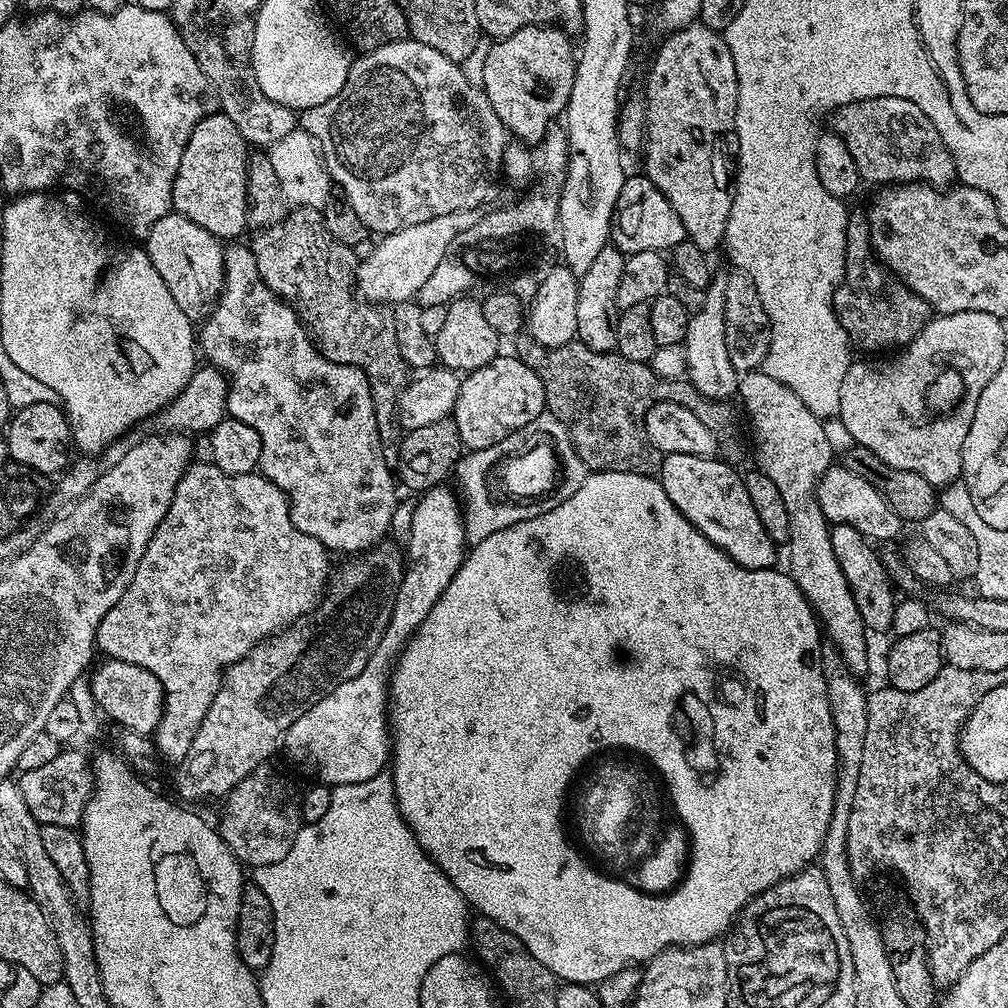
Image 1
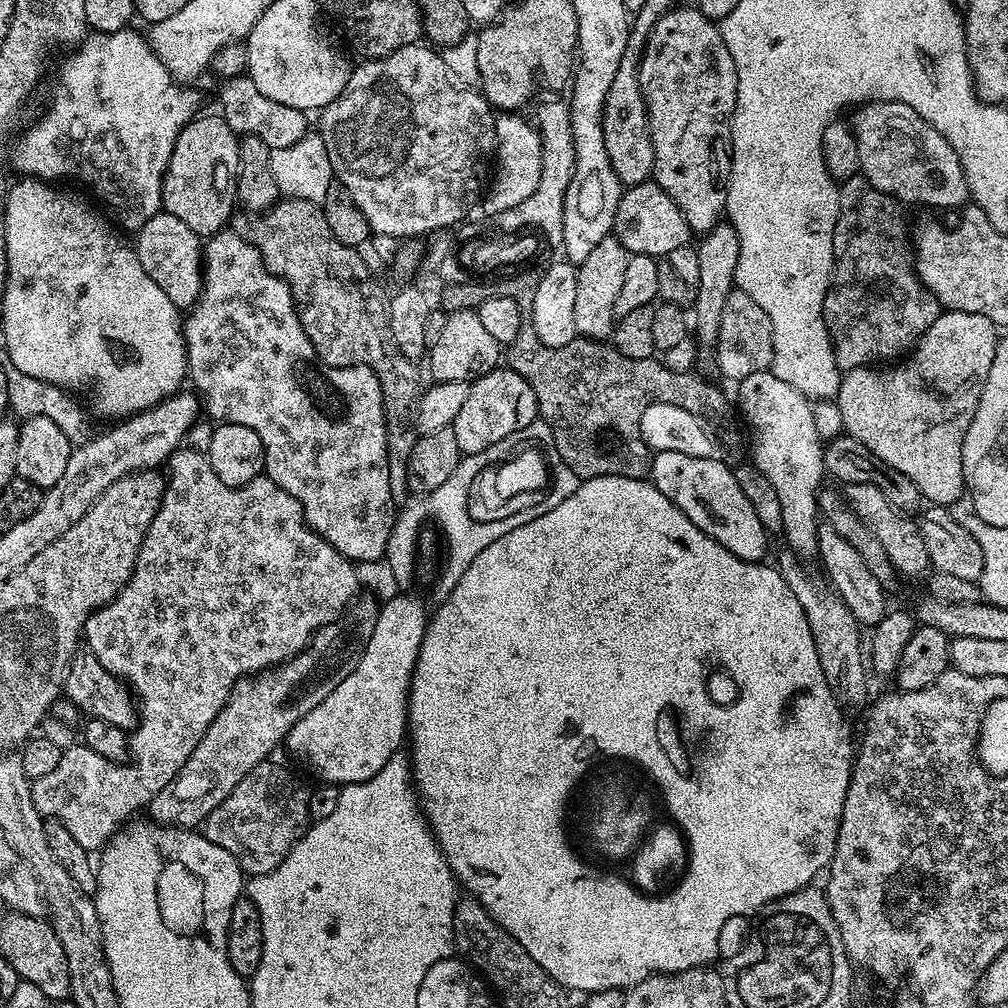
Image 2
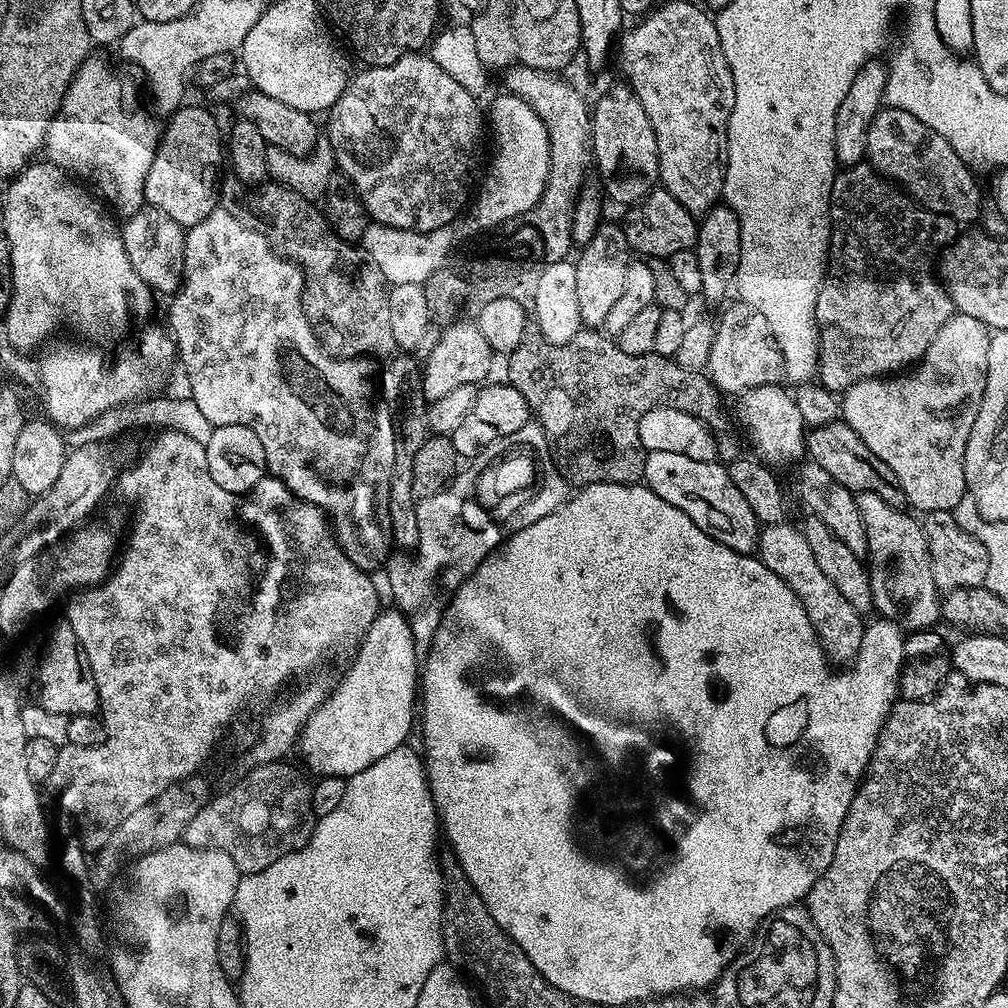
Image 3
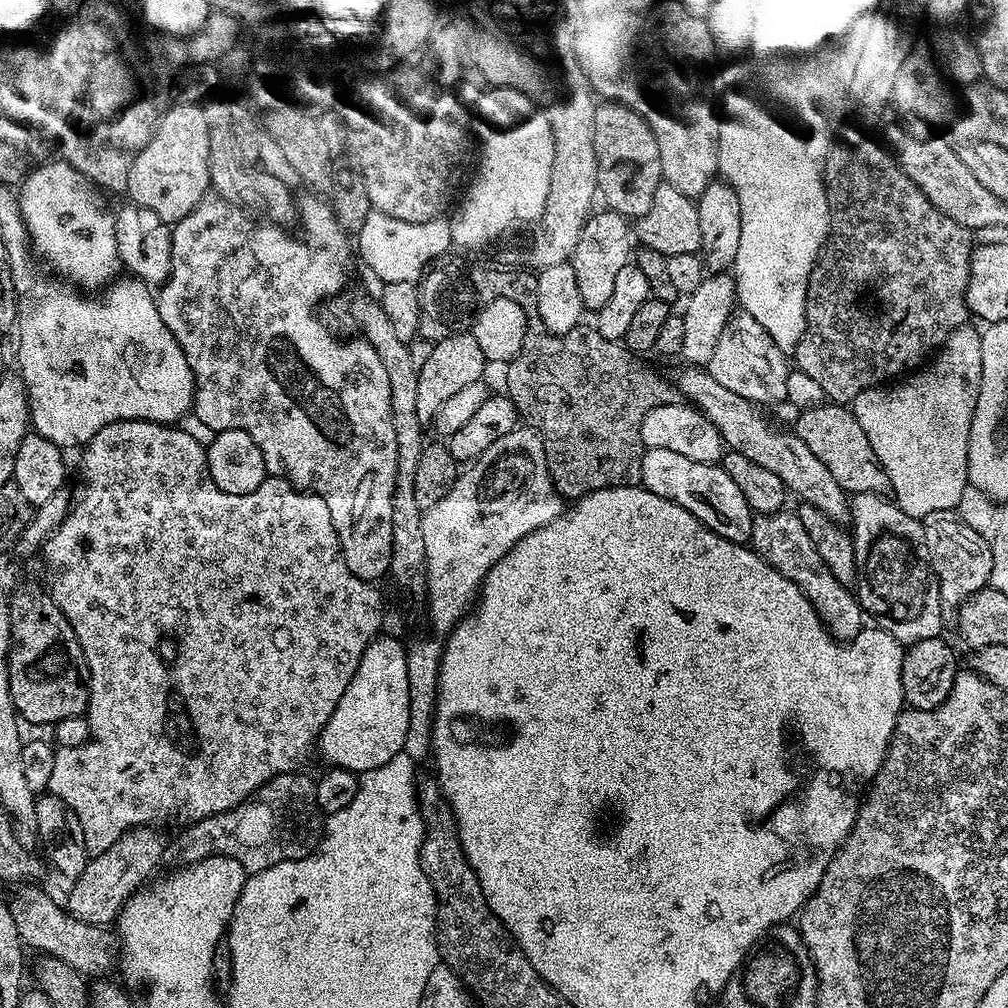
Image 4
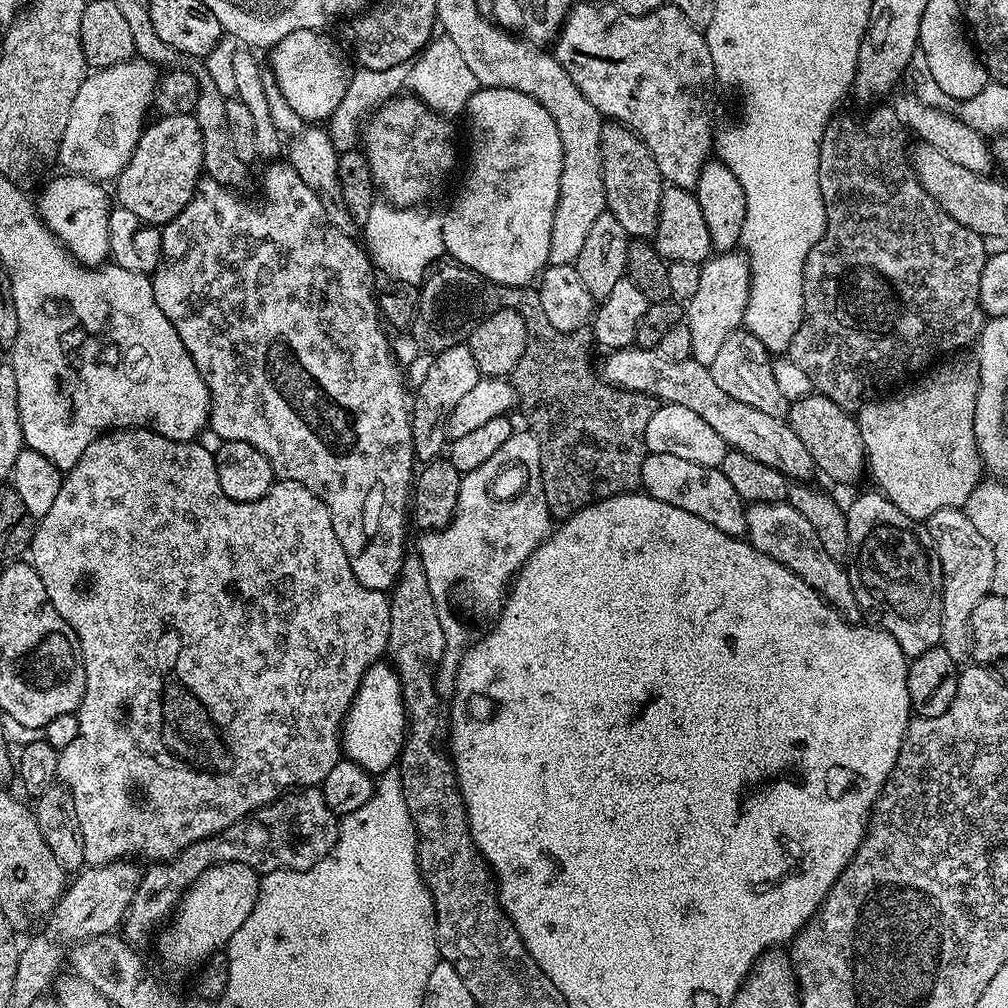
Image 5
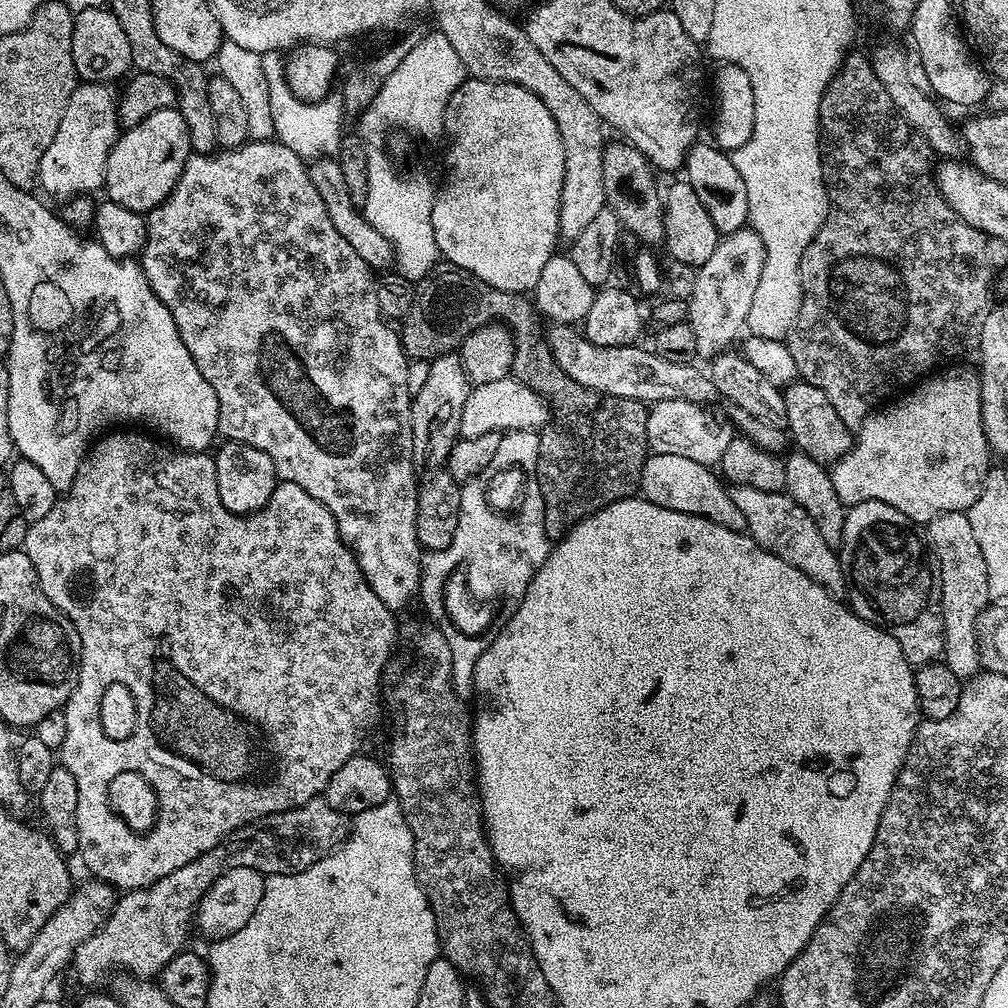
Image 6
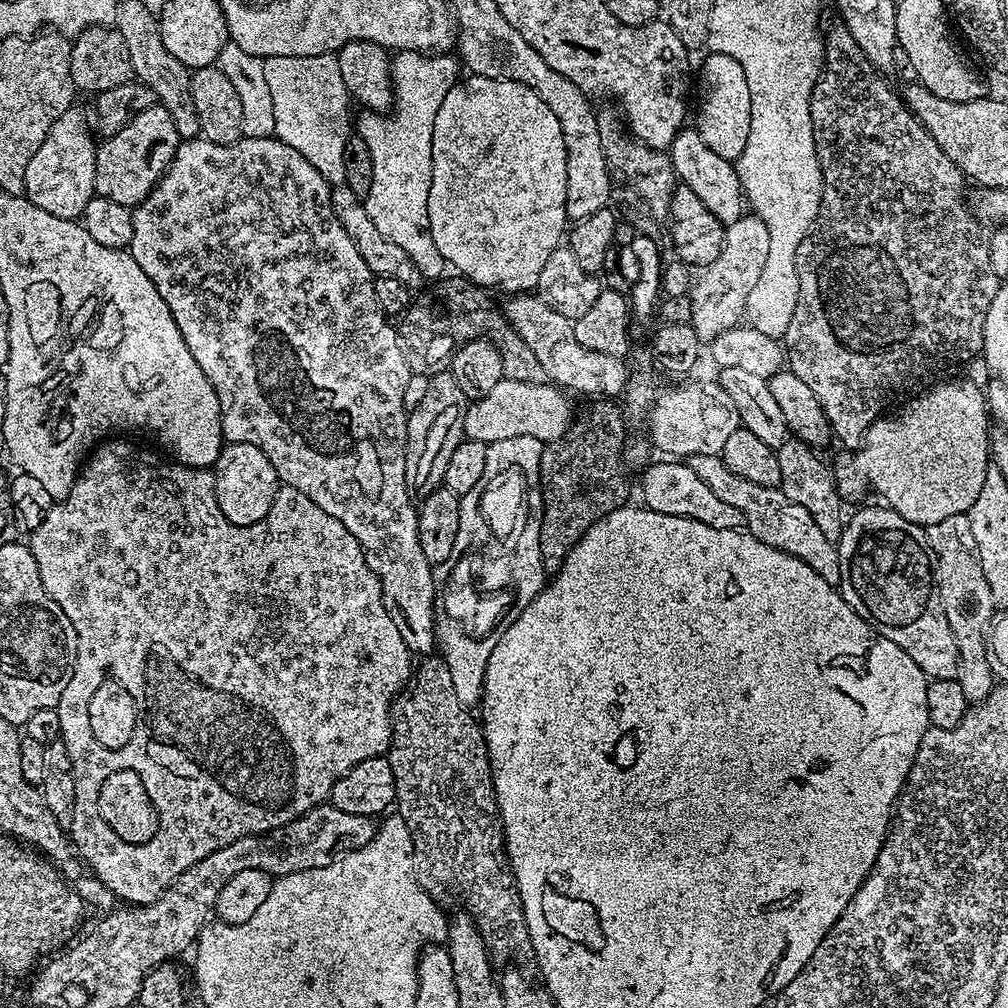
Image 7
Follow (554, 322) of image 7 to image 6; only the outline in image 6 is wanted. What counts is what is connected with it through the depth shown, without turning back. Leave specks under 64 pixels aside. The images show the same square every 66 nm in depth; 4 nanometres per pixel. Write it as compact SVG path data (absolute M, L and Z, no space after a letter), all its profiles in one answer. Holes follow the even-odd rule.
M552 324L547 329L546 341L553 358L561 370L574 382L586 386L604 396L630 398L657 404L667 400L685 400L695 404L712 406L718 400L718 393L711 375L696 369L695 363L666 362L666 358L651 350L643 352L636 344L626 346L594 346L584 339L573 325Z

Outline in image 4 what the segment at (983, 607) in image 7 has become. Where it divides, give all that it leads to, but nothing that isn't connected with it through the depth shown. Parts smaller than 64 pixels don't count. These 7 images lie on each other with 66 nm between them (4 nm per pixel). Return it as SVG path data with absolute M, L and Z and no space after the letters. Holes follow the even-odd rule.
M938 510L922 518L928 558L932 561L932 572L940 587L940 602L945 609L956 610L970 594L989 587L992 555L986 538L978 530L970 530L966 522L955 511Z

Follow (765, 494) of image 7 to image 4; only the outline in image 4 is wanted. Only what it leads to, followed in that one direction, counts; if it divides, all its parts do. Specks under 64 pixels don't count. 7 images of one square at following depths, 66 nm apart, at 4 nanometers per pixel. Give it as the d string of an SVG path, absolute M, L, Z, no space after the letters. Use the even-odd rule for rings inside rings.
M785 510L769 516L756 516L752 522L750 547L771 568L778 570L782 578L790 578L790 582L794 582L794 586L798 586L798 590L806 594L806 598L820 615L820 621L837 642L855 641L863 633L866 613L860 607L855 591L838 582L834 574L830 574L822 558L818 558L818 550L814 550L814 544L810 542L810 536L806 534L806 529L802 527L795 511Z

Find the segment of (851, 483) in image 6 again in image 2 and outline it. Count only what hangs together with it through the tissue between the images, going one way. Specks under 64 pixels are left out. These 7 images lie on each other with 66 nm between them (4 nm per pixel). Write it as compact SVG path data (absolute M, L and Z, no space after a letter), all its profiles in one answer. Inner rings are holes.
M941 311L934 326L926 330L907 358L891 366L850 368L841 375L840 389L834 399L838 410L842 410L844 432L862 442L870 454L882 458L886 466L913 480L929 505L951 506L966 492L962 442L966 438L966 430L970 430L970 422L974 422L974 410L978 410L978 398L982 394L982 386L986 386L997 343L998 328L990 322L990 318L982 314Z

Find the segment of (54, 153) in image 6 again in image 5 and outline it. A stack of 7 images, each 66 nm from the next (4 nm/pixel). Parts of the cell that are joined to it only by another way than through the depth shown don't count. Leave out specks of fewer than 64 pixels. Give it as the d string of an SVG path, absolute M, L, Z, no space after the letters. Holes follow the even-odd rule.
M129 58L109 68L89 71L82 86L78 86L78 94L74 94L66 134L62 134L58 164L65 173L89 176L97 182L119 176L146 127L144 115L153 107L156 70L157 65L149 60Z

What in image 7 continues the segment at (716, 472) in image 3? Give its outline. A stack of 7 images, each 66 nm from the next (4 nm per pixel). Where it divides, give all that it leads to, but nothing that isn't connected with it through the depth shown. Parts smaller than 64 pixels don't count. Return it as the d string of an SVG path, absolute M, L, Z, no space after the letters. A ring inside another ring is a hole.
M660 458L660 461L649 463L643 469L644 477L640 480L640 492L644 495L643 507L654 510L658 514L674 514L682 518L694 518L698 522L706 522L706 526L714 526L718 530L744 528L744 519L730 502L718 498L694 470L686 462L676 458Z

